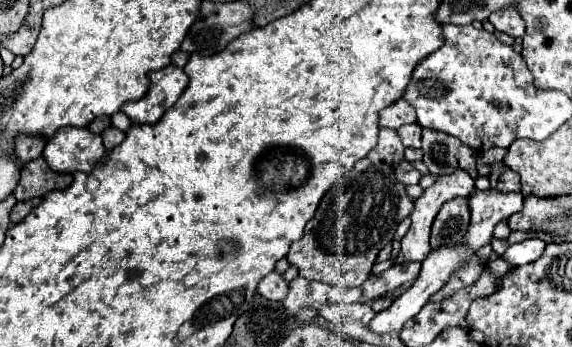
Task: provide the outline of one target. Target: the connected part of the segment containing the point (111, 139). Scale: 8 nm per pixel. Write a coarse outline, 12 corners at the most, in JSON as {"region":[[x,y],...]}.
{"region":[[117,128],[103,132],[103,146],[107,150],[119,146],[125,134]]}

